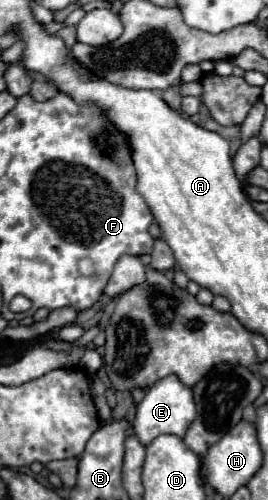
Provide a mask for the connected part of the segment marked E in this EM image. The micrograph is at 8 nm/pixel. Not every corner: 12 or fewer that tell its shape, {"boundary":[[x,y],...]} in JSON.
{"boundary":[[175,375],[137,405],[133,431],[147,447],[183,437],[195,419],[193,391]]}

